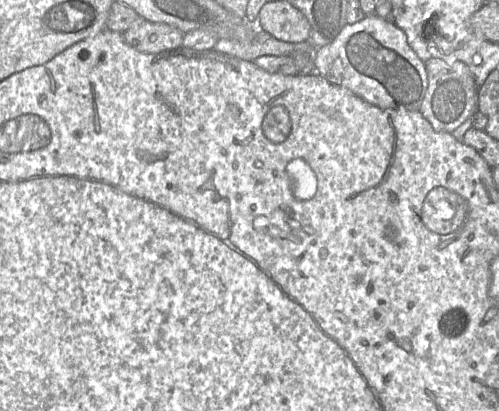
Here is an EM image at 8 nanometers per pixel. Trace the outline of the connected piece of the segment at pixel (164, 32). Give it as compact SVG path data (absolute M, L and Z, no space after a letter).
M138 17L123 32L123 38L128 45L140 52L161 53L181 47L184 34L171 25Z

